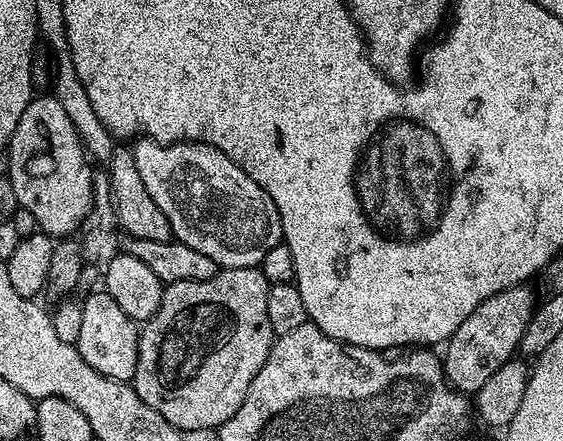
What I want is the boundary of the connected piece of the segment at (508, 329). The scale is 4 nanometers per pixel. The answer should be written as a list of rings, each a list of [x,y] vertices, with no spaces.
[[[528,283],[516,284],[505,292],[487,298],[487,302],[480,304],[471,318],[467,318],[467,322],[463,322],[459,330],[455,330],[455,334],[443,348],[445,378],[451,388],[462,394],[476,394],[483,382],[487,382],[487,378],[491,378],[491,374],[499,370],[499,366],[514,359],[520,339],[523,338],[535,309],[533,292],[529,287]]]

